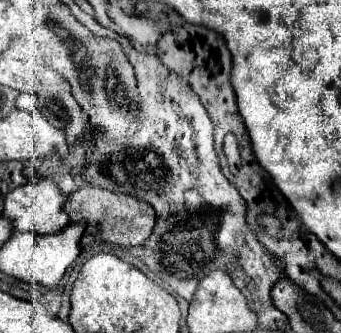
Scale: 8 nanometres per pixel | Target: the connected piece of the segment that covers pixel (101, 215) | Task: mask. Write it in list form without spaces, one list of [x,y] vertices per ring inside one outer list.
[[[85,186],[75,190],[71,196],[67,196],[65,212],[69,214],[71,222],[83,222],[87,226],[87,232],[101,236],[103,240],[111,244],[119,244],[123,248],[141,246],[153,232],[155,226],[155,210],[151,204],[141,202],[129,194],[111,192],[97,186]]]

